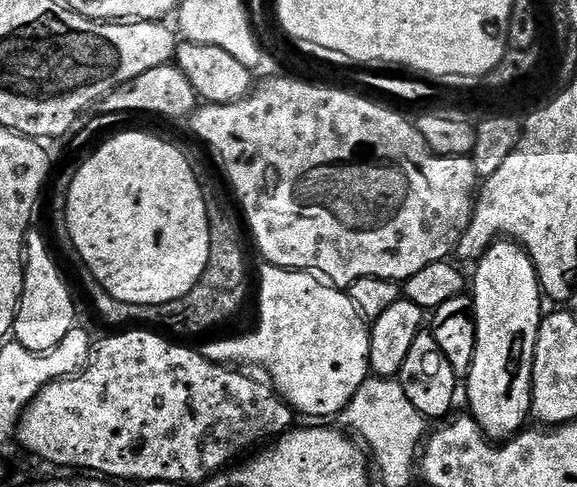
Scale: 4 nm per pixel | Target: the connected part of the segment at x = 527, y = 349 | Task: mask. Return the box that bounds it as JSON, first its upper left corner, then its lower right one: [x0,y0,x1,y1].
[468,238,542,442]

